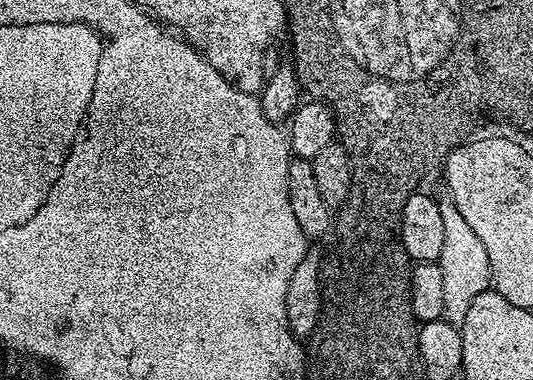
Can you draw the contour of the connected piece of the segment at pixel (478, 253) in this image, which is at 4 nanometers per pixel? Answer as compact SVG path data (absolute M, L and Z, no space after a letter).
M442 193L436 199L440 209L440 217L444 217L444 245L440 249L438 264L440 274L444 280L444 317L453 327L461 328L464 317L468 317L468 308L480 293L491 290L490 266L488 265L488 253L480 237L464 221L460 209L452 201L449 193Z

